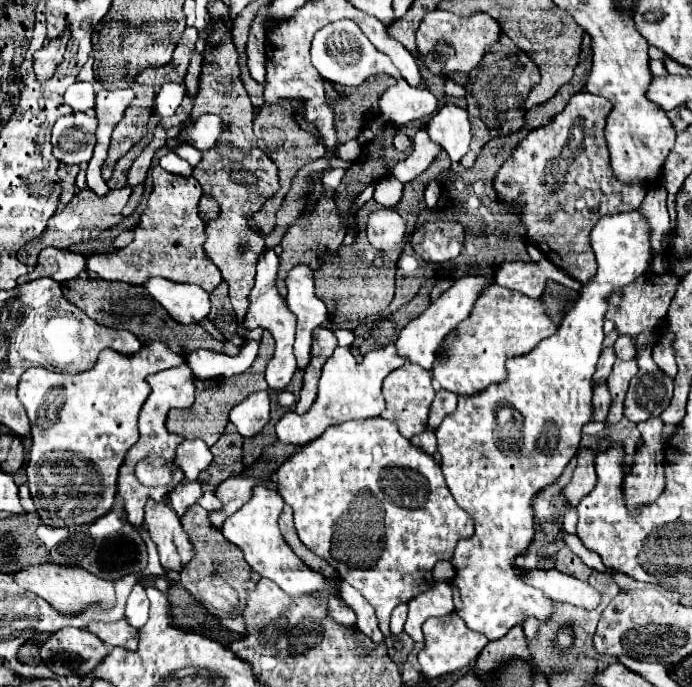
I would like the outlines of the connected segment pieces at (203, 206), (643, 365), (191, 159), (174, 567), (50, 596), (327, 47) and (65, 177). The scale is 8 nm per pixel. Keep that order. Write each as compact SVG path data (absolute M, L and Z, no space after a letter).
M204 195L200 199L200 217L204 221L210 221L210 219L216 219L218 217L218 205L216 205L216 201L212 197L206 197Z
M646 329L644 333L640 333L636 337L636 349L638 349L638 367L640 371L636 373L636 377L630 381L630 389L626 393L626 401L624 401L624 415L634 421L634 423L640 423L640 421L646 421L648 417L656 417L662 413L662 405L664 409L670 405L672 401L672 391L674 391L674 381L672 377L660 373L660 367L654 363L652 359L652 347L656 343L656 329Z
M184 145L184 149L176 149L176 153L178 153L182 159L186 159L192 167L196 167L196 165L200 163L200 159L202 159L202 153L200 153L198 149L188 149L188 145Z
M148 501L144 521L150 539L158 547L164 571L180 573L194 557L194 547L188 533L182 529L182 523L176 513L172 513L172 509L164 503Z
M54 563L36 565L36 567L28 567L26 571L16 573L14 581L22 589L48 601L50 607L56 613L60 613L62 617L76 617L76 615L84 613L90 605L100 605L106 611L116 605L116 593L114 593L112 581L104 581L100 577L94 577L92 573L88 573L82 567L64 567L64 565L54 565Z
M350 19L334 21L316 33L316 37L312 41L312 65L318 69L318 73L326 81L348 85L348 87L358 87L368 77L378 75L378 73L388 73L396 81L400 79L400 71L392 65L392 61L384 53L380 53L368 41L368 37L360 31L360 27Z
M60 165L58 167L58 175L62 179L62 197L60 197L60 205L64 207L76 193L76 175L78 175L78 165Z

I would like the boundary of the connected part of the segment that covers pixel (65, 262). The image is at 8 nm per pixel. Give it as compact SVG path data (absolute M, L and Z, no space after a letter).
M44 247L38 255L38 265L32 273L18 279L18 283L28 283L38 277L52 277L58 283L74 279L80 271L86 269L86 257L82 253L74 253L68 249Z

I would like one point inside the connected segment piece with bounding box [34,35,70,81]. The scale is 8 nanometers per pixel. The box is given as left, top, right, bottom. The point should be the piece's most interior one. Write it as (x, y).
(46, 60)

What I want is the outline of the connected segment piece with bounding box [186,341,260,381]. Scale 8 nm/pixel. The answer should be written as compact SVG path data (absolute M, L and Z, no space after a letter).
M244 341L240 347L240 353L236 357L220 355L214 351L194 351L186 357L186 363L192 367L198 379L212 379L212 377L226 377L226 375L238 375L242 371L248 371L250 365L256 359L258 353L258 341Z

